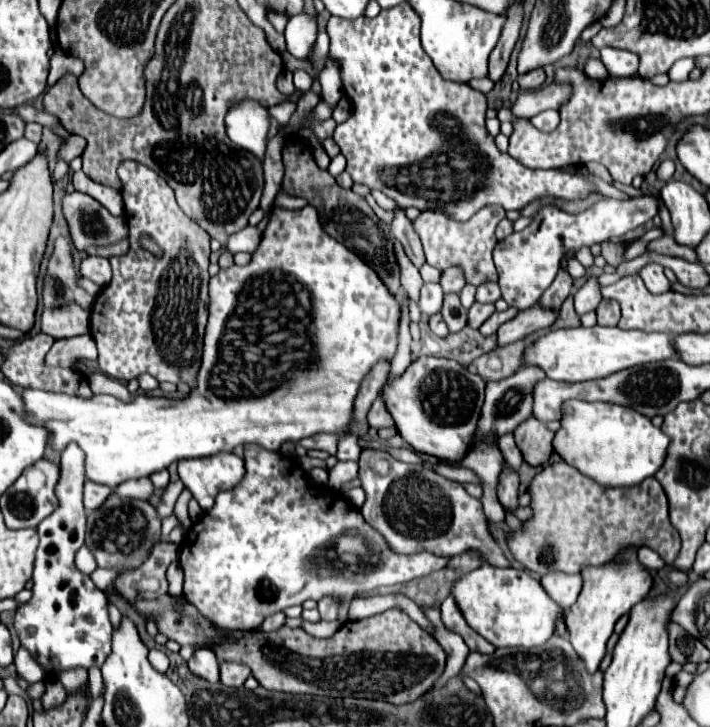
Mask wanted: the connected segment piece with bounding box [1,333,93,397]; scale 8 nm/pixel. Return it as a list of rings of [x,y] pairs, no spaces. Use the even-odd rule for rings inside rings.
[[[37,333],[33,337],[25,337],[23,341],[11,345],[3,351],[3,375],[17,387],[29,387],[29,389],[43,389],[43,391],[59,391],[59,393],[71,393],[79,397],[93,397],[87,377],[77,369],[63,369],[63,367],[49,367],[45,363],[43,353],[49,351],[49,345],[53,345],[53,337],[45,333]]]

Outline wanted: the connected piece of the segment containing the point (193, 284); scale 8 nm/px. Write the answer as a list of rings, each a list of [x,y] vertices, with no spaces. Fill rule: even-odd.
[[[123,161],[119,179],[123,183],[123,217],[129,225],[131,247],[125,255],[109,259],[113,279],[101,289],[91,309],[91,335],[99,345],[101,371],[119,381],[149,373],[157,381],[187,383],[193,391],[209,317],[209,235],[193,219],[185,217],[173,189],[149,167]],[[145,235],[161,245],[163,257],[153,257],[141,247]],[[177,341],[189,341],[189,349],[169,349]]]

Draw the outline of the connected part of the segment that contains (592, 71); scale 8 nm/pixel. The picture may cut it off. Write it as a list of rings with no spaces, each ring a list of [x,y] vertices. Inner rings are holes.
[[[589,57],[589,59],[585,61],[585,73],[589,73],[589,77],[599,79],[599,81],[607,77],[607,69],[605,69],[605,65],[601,65],[601,61],[595,59],[595,57]]]

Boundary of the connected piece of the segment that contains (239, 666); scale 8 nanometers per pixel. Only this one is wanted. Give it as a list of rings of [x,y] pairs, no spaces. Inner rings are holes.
[[[231,661],[221,663],[221,683],[223,685],[241,687],[249,675],[251,675],[251,669],[243,663],[231,663]]]

